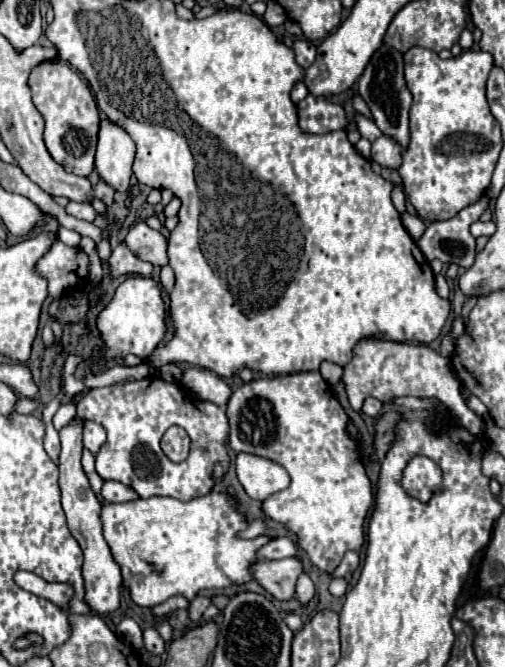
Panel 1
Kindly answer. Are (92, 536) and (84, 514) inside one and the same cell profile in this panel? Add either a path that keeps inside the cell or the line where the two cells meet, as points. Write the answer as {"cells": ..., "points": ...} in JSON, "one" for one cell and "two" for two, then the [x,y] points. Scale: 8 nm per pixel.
{"cells":"one","points":[[89,526]]}

